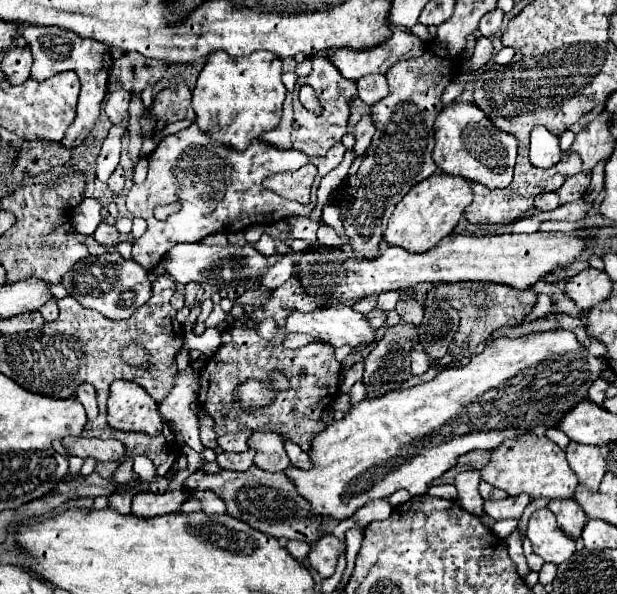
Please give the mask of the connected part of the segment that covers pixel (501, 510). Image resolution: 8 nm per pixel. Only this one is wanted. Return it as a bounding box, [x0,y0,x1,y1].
[485,494,531,520]

